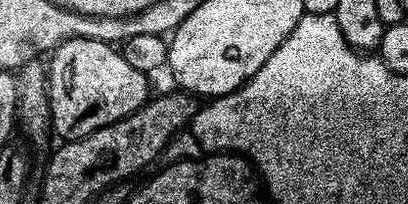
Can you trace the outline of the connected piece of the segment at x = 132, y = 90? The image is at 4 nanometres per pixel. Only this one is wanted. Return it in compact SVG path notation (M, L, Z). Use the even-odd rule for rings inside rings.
M68 39L48 57L50 124L62 141L75 141L132 115L151 96L147 74L129 64L115 46L96 39Z

